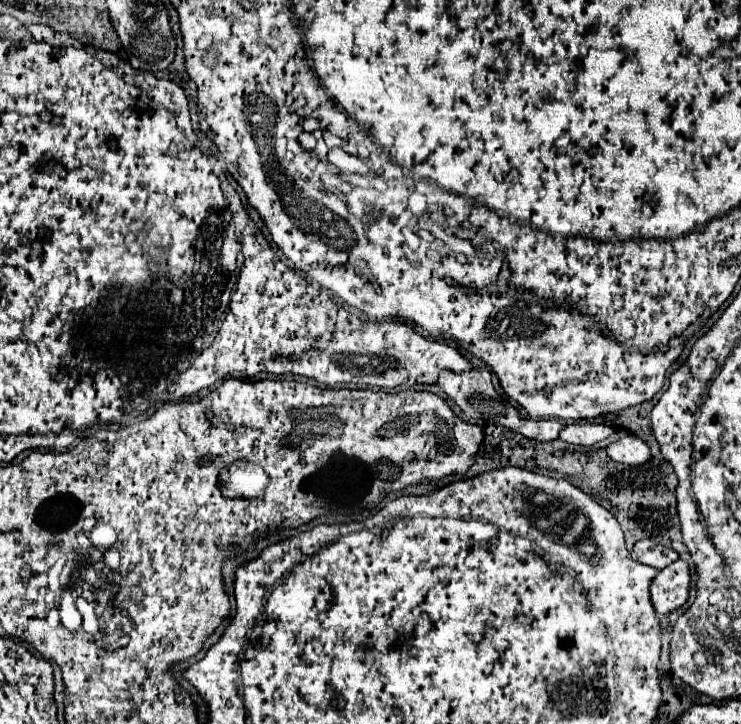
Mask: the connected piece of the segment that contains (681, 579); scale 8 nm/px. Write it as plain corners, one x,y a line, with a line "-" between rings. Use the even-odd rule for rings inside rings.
683,560
671,562
651,582
651,602
659,616
683,606
689,598
689,566

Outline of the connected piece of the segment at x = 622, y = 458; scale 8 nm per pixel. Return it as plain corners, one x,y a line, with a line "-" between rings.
627,434
627,436
621,436
619,440
615,440
607,446
607,456
613,462
637,466
637,464
647,462
651,452
649,452
647,444
641,438
635,438
633,434

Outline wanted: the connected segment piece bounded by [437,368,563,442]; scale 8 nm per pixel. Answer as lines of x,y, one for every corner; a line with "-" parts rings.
473,368
469,370
467,374
451,374
449,370
443,370
443,374
439,374
439,384
437,384
445,394
447,398
459,406
461,414
471,420
471,422
477,422
477,420
483,420
483,422
497,422
501,426
507,426
515,432
521,432
523,436
527,438
533,438
533,440
555,440
559,436
559,430
563,428
563,424
559,420
533,420
533,418
523,418
515,406
511,406
511,402
507,398
503,398
501,394
495,392
493,384
491,384
491,374
489,370
479,370
479,368

